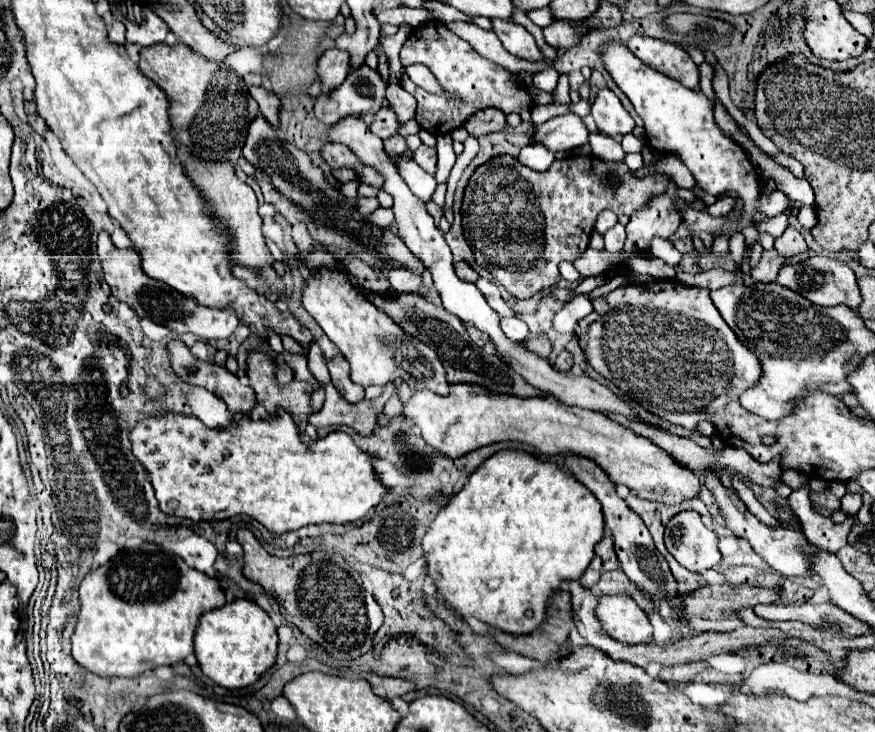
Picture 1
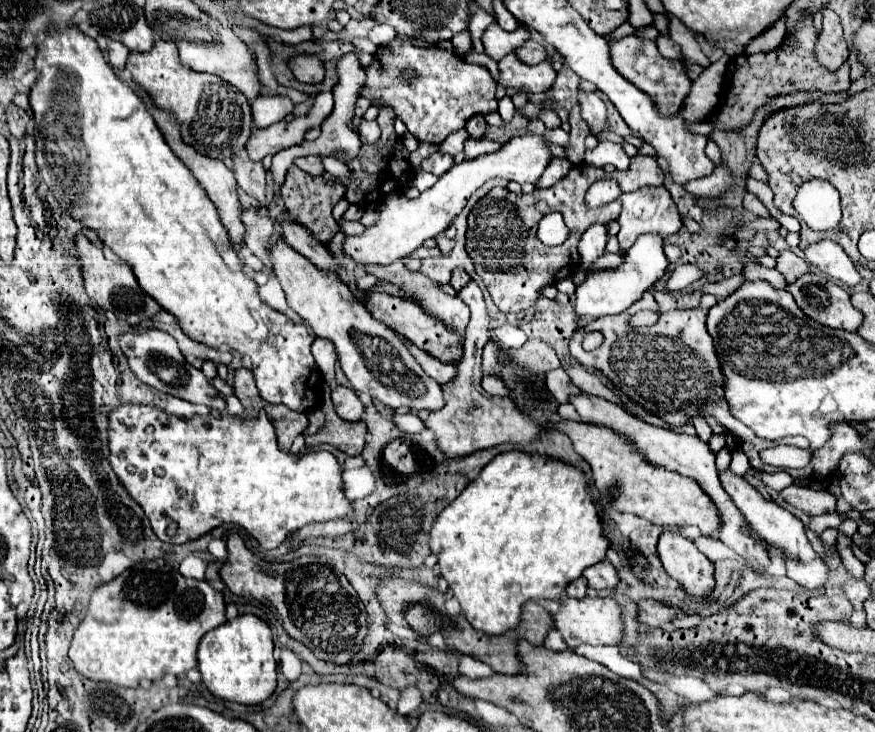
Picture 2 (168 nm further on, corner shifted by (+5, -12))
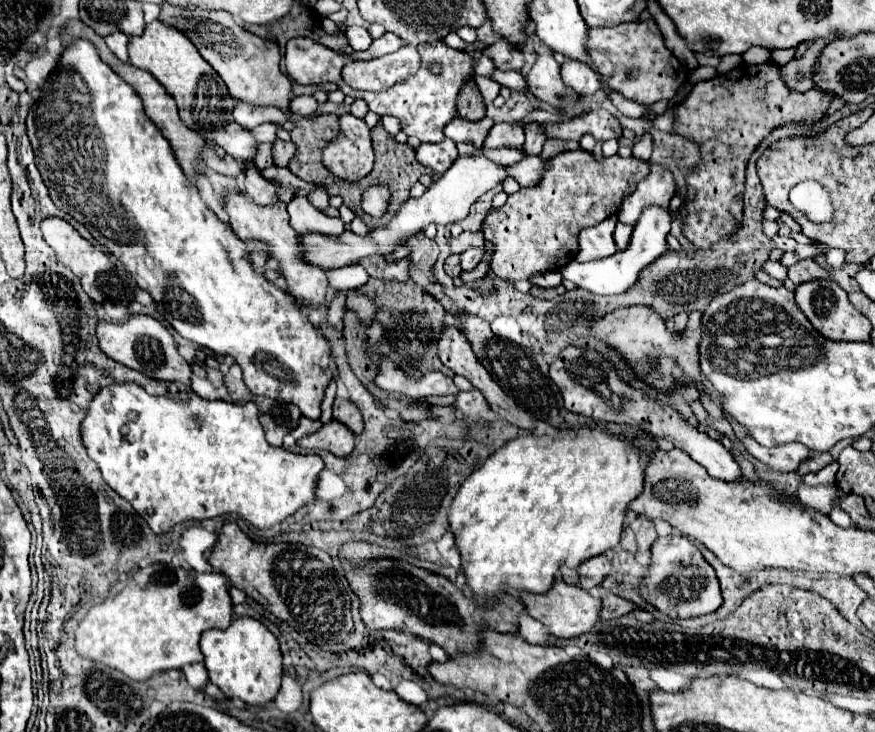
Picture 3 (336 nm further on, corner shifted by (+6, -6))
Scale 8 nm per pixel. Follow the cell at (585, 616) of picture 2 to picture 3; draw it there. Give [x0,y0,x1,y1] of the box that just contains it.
[520,578,602,638]

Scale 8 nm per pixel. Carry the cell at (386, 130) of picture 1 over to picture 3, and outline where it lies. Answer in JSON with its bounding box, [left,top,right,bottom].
[322,114,374,182]

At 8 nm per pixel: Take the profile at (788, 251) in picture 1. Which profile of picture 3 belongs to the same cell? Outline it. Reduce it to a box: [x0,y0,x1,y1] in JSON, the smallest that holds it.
[788,258,828,284]

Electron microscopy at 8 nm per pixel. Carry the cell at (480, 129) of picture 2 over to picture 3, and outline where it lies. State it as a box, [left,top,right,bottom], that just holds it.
[458,84,486,122]

